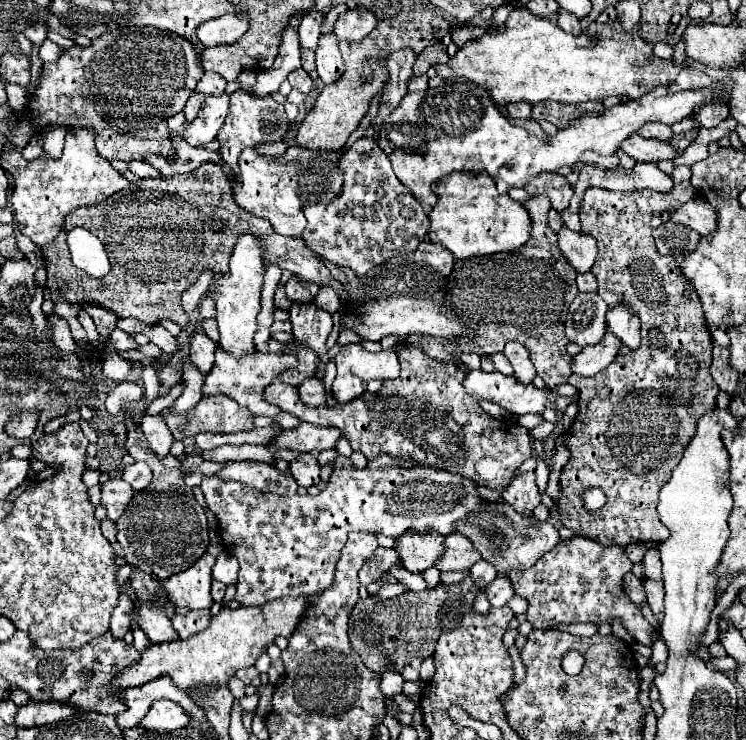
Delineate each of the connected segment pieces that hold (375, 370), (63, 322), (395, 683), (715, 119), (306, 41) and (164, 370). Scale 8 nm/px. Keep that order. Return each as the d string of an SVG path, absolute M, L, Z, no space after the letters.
M344 345L334 361L338 373L332 391L338 403L348 403L360 397L372 379L396 379L400 373L394 349L370 353L362 345Z
M48 315L50 323L54 325L54 333L52 333L52 341L62 349L62 353L74 353L76 351L76 343L70 335L70 327L66 319L55 315Z
M382 671L382 675L380 675L380 689L388 697L400 693L402 691L402 683L404 683L404 679L396 671Z
M712 103L708 105L708 109L700 109L694 113L694 119L702 125L702 127L712 127L712 125L718 125L722 119L726 119L730 113L728 113L728 107L726 105L720 105L720 103Z
M310 9L308 15L304 15L298 35L300 35L300 45L306 49L316 49L318 45L318 35L320 35L320 27L324 23L324 13L318 9Z
M156 367L158 369L158 379L160 379L160 383L162 385L166 385L166 387L172 387L172 385L176 385L176 383L180 383L180 375L176 373L176 369L174 367Z

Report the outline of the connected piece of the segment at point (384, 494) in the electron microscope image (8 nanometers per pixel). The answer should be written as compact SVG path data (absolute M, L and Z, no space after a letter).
M336 455L332 463L332 477L324 491L316 497L312 495L294 495L282 497L266 491L258 491L244 483L236 481L218 481L216 477L202 477L202 491L206 497L206 505L216 515L218 531L224 541L224 547L236 555L240 563L238 573L238 591L236 601L242 607L264 605L266 601L290 595L318 595L334 581L334 569L340 559L340 551L348 541L348 533L352 531L368 531L382 533L394 539L400 539L406 531L438 531L440 535L456 533L454 523L458 519L470 519L470 515L478 515L488 511L492 503L480 497L478 485L462 475L454 475L450 471L438 467L416 467L408 459L394 459L390 455L380 455L378 459L368 461L364 469L352 465L352 461L344 455Z

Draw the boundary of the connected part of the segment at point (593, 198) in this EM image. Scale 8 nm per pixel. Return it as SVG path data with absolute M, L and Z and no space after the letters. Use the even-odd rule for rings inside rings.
M688 181L676 183L670 193L644 189L616 193L588 187L580 205L582 233L598 239L598 257L592 273L598 279L600 297L608 305L614 305L620 299L630 303L632 311L638 313L642 321L642 345L638 349L622 345L616 359L604 371L594 377L570 375L568 379L568 383L578 389L580 399L572 429L560 435L570 451L570 459L560 471L560 497L556 509L564 527L582 531L584 537L602 545L626 547L630 543L662 543L670 535L668 527L658 519L658 493L662 483L670 477L670 471L678 465L686 443L692 439L698 417L716 407L716 395L720 389L710 375L712 337L706 329L702 305L698 303L698 295L690 293L690 297L686 297L690 281L682 275L676 259L658 253L650 227L654 215L665 209L678 209L690 197L694 197L694 187ZM590 487L600 487L606 493L606 505L600 511L582 509L582 491Z

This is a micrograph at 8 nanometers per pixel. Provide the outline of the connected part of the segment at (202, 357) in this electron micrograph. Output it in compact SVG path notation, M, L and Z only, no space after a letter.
M194 333L192 341L190 341L190 355L188 355L188 359L192 361L192 365L202 375L208 375L208 371L214 365L214 351L216 351L216 343L214 341L210 341L204 333Z

